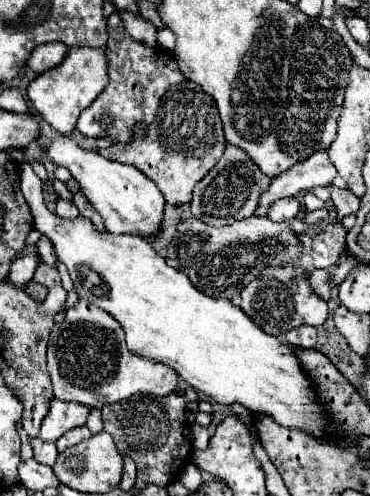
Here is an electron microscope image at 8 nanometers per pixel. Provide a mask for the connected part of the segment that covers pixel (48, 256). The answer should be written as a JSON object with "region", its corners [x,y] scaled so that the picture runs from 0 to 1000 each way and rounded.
{"region":[[[119,476],[103,484],[97,500],[103,500],[103,512],[108,512],[114,528],[124,528],[124,532],[141,536],[141,540],[151,540],[151,512],[146,512],[146,500],[141,500],[141,492],[130,492],[130,484],[119,484]]]}

